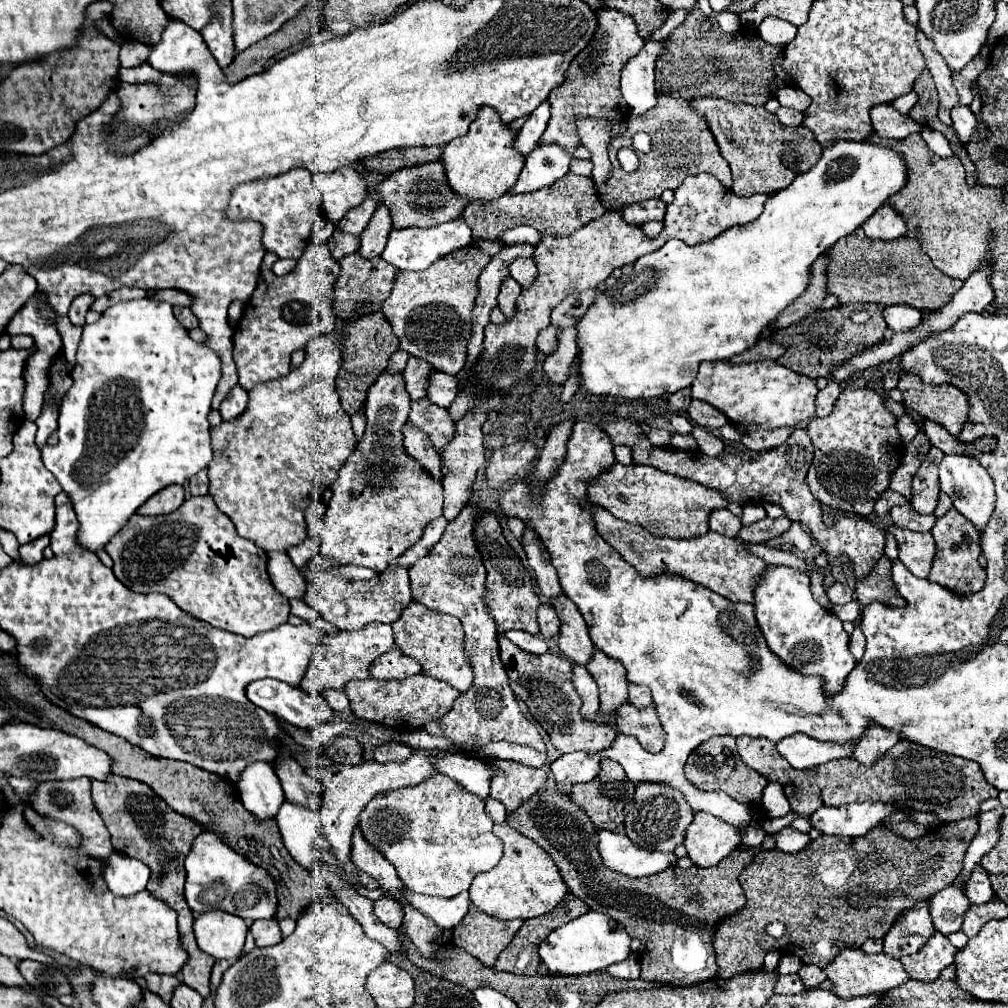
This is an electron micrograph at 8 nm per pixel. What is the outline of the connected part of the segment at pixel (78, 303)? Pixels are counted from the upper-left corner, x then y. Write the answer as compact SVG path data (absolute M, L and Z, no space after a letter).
M79 295L79 297L71 303L71 307L69 307L69 319L71 319L71 323L75 323L75 325L85 325L85 313L89 311L89 307L91 307L93 301L95 301L95 299L93 299L91 295Z

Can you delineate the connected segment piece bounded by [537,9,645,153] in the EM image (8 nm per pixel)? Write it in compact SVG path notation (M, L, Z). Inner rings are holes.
M603 9L601 13L597 13L597 23L599 25L597 25L593 39L573 59L573 63L569 65L569 69L565 73L565 81L561 85L557 85L553 89L553 93L549 93L551 119L549 119L545 133L541 135L541 139L537 143L537 147L555 143L555 145L563 147L567 153L573 153L581 145L579 135L575 133L577 117L583 117L583 119L593 117L593 119L607 119L613 123L623 123L625 115L629 115L629 105L621 97L621 89L619 89L619 73L625 67L625 63L641 51L645 41L641 41L633 19L625 13ZM611 113L615 113L619 119L611 119Z

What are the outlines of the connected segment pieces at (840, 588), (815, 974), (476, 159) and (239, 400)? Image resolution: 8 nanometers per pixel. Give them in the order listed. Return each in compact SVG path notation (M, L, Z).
M835 581L833 585L827 587L827 597L831 599L833 605L841 605L841 603L847 603L853 599L853 591L845 583Z
M803 965L799 969L799 977L803 979L807 989L813 989L813 987L817 987L819 983L823 983L827 979L825 971L821 967L817 967L817 965Z
M485 105L479 109L477 119L471 123L467 135L453 139L451 143L445 145L445 173L449 177L449 185L453 187L455 193L469 197L469 201L475 203L487 203L493 201L501 195L505 195L511 185L515 185L523 163L525 155L515 151L515 139L517 139L515 129L511 129L507 123L501 121L499 113L493 111L493 107Z
M235 385L233 391L223 399L223 403L219 407L223 421L229 421L229 419L241 415L245 411L245 405L247 405L247 391L241 389L241 385Z

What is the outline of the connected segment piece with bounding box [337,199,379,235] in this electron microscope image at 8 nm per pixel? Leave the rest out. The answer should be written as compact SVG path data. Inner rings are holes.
M365 199L357 209L351 209L341 221L339 221L339 229L351 235L361 235L365 231L365 227L369 225L375 209L377 209L377 201L375 199Z

